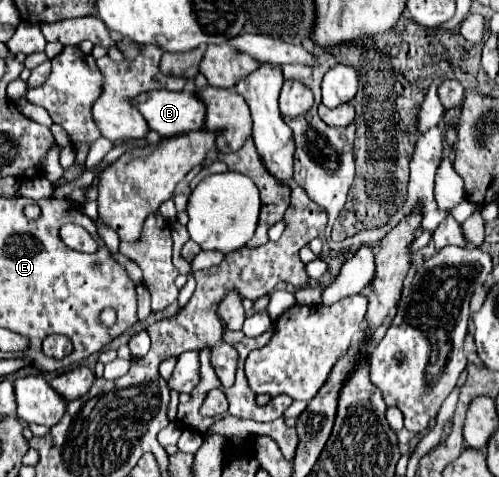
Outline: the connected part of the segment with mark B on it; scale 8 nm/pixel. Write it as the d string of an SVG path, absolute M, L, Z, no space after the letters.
M152 90L134 96L132 104L146 118L150 130L160 136L178 136L204 126L204 104L194 92Z

